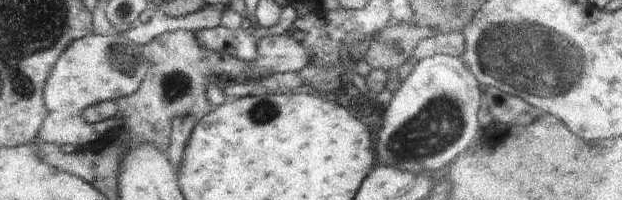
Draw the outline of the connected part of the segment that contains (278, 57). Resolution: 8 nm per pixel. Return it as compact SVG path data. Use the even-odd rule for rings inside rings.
M287 33L281 36L260 38L257 58L251 62L263 68L264 72L285 73L297 72L310 65L312 55L300 43Z

